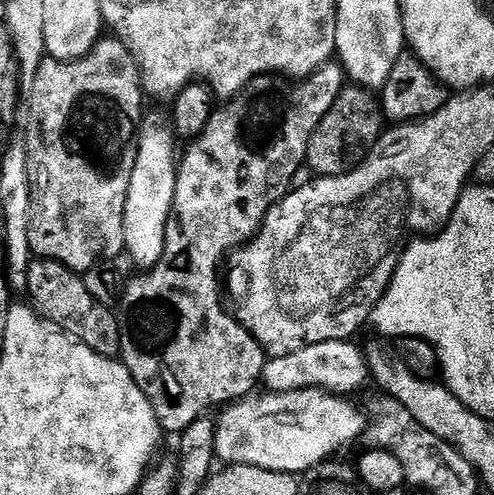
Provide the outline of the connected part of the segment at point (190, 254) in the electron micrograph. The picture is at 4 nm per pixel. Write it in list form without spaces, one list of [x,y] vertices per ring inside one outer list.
[[[329,62],[325,64],[324,67],[319,68],[318,71],[312,73],[312,75],[303,77],[304,86],[306,86],[306,82],[310,82],[310,86],[308,86],[308,92],[310,92],[310,94],[304,94],[304,96],[306,96],[304,100],[308,100],[308,108],[302,108],[302,110],[300,110],[300,108],[296,106],[296,110],[294,110],[294,112],[288,112],[288,120],[284,120],[284,122],[282,122],[280,126],[278,126],[278,124],[274,124],[274,126],[272,126],[272,118],[268,118],[270,122],[268,122],[268,120],[264,120],[264,112],[258,112],[258,110],[256,110],[256,108],[260,108],[260,106],[254,106],[254,104],[252,104],[252,98],[254,98],[254,88],[276,88],[276,74],[268,74],[268,82],[266,82],[266,74],[262,76],[262,82],[260,82],[260,76],[258,76],[258,82],[253,82],[251,80],[250,83],[247,84],[245,88],[241,88],[240,91],[237,92],[235,96],[231,97],[231,99],[229,99],[227,102],[221,103],[221,104],[224,104],[221,106],[221,108],[219,105],[219,107],[217,107],[215,111],[213,111],[212,117],[210,118],[210,122],[206,126],[206,130],[202,133],[202,135],[195,137],[195,139],[193,139],[191,143],[189,143],[192,145],[189,146],[188,153],[186,153],[185,156],[183,153],[183,155],[179,157],[178,167],[177,167],[177,184],[176,184],[176,189],[174,190],[174,198],[173,198],[173,206],[176,207],[176,220],[168,220],[168,225],[166,226],[166,230],[165,230],[164,252],[161,254],[161,258],[156,265],[154,265],[150,269],[141,271],[139,273],[141,276],[136,276],[133,278],[132,281],[129,282],[128,289],[126,289],[124,292],[124,301],[121,302],[120,308],[118,307],[118,319],[120,322],[120,356],[122,357],[122,363],[124,363],[124,365],[127,366],[127,368],[130,370],[130,374],[134,378],[134,382],[138,382],[138,386],[142,389],[142,391],[144,391],[148,401],[152,403],[152,409],[156,411],[156,416],[157,418],[160,419],[161,429],[163,429],[165,433],[173,432],[173,434],[179,434],[183,432],[185,428],[190,427],[191,424],[194,423],[196,420],[201,419],[201,417],[203,417],[205,414],[211,413],[211,412],[208,412],[211,410],[211,408],[217,407],[216,409],[219,409],[221,406],[227,406],[235,401],[242,400],[244,399],[245,396],[253,395],[253,393],[257,391],[256,383],[259,382],[260,375],[263,374],[264,368],[266,372],[266,353],[263,346],[260,345],[260,343],[256,341],[256,337],[253,336],[252,333],[249,332],[248,329],[245,328],[244,325],[241,324],[240,321],[236,319],[235,315],[233,315],[233,313],[229,311],[229,309],[228,309],[228,312],[226,309],[224,309],[224,300],[222,297],[220,297],[220,286],[222,290],[222,268],[220,272],[220,263],[222,263],[223,260],[225,263],[226,257],[237,246],[247,245],[249,241],[251,241],[253,237],[255,237],[256,233],[259,232],[260,229],[264,227],[264,220],[265,218],[268,217],[268,211],[272,209],[273,206],[275,206],[277,202],[279,202],[280,200],[283,200],[284,197],[288,195],[290,189],[293,187],[292,179],[294,179],[295,176],[299,174],[300,167],[302,169],[305,167],[305,164],[308,158],[308,147],[310,146],[310,138],[314,134],[314,130],[318,130],[318,126],[322,122],[322,118],[324,117],[324,115],[328,113],[328,111],[332,109],[332,107],[334,106],[334,102],[337,100],[341,92],[343,92],[346,87],[346,81],[344,81],[344,78],[346,79],[345,69],[341,67],[339,63],[336,63],[336,62]]]

